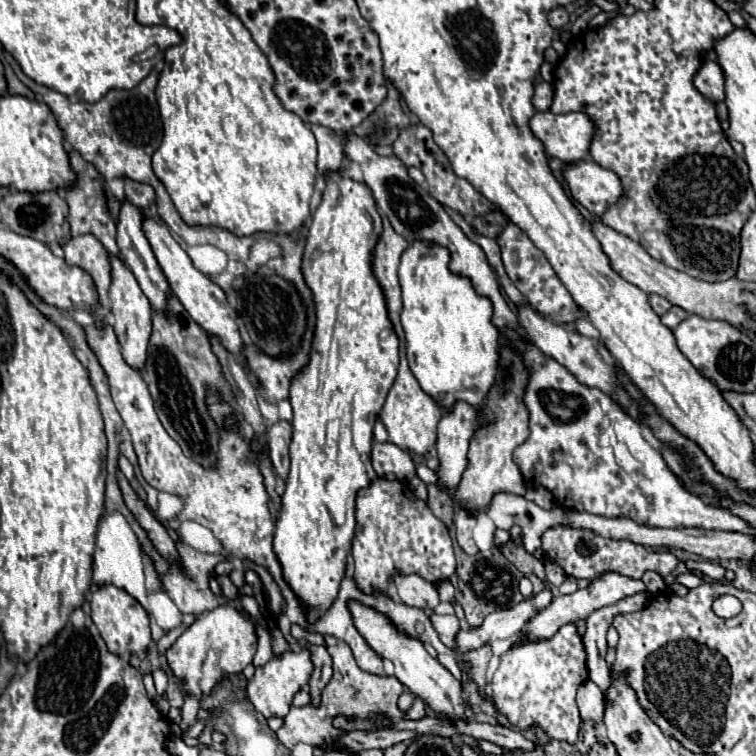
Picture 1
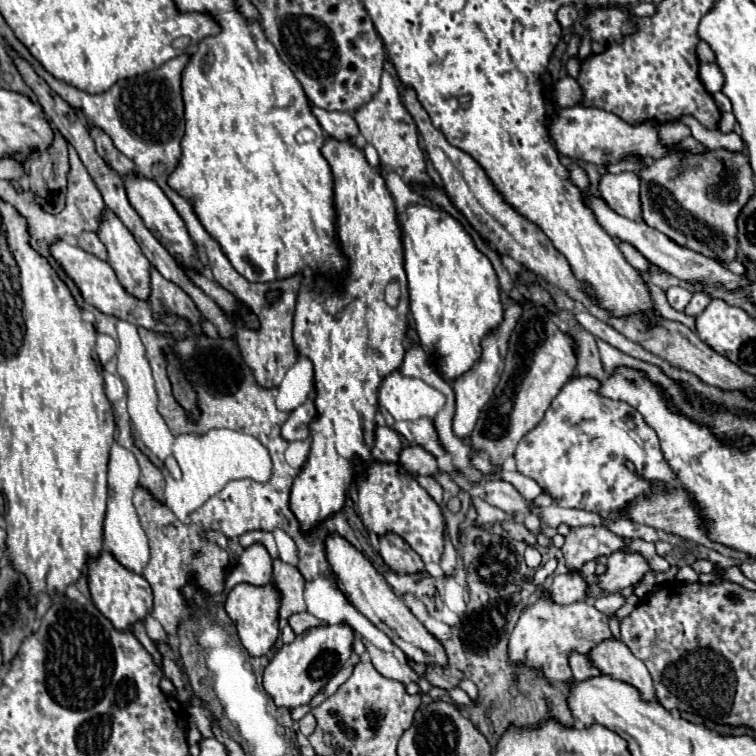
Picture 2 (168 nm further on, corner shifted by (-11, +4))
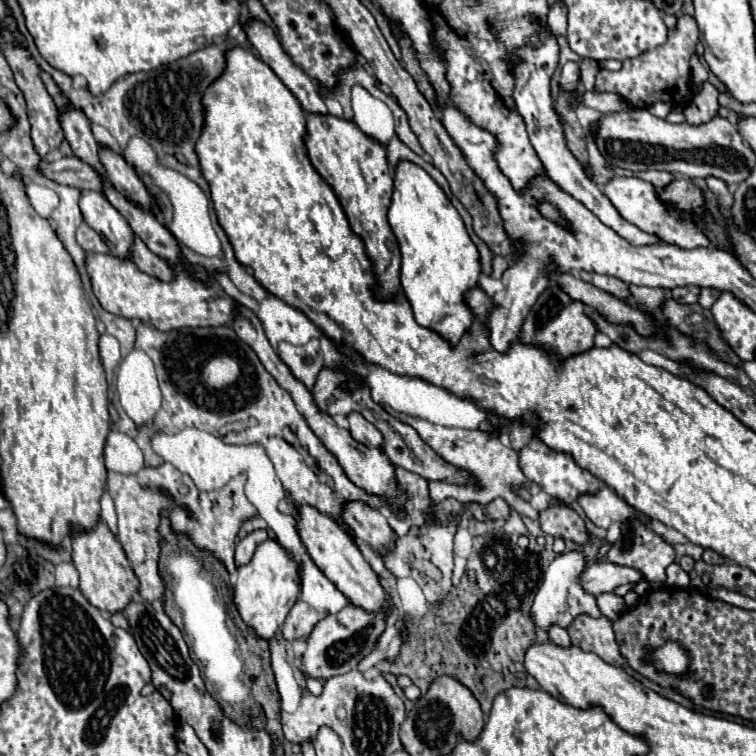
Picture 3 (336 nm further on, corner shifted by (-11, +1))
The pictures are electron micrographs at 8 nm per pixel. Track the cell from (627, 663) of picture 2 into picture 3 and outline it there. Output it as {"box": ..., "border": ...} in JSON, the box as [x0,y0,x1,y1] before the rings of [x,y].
{"box":[566,615,624,667],"border":[[[578,615],[568,625],[566,631],[572,639],[572,645],[576,645],[584,651],[596,653],[606,663],[612,663],[618,667],[624,665],[624,659],[618,651],[618,643],[614,639],[612,623],[604,615],[598,619],[590,617],[590,615]]]}

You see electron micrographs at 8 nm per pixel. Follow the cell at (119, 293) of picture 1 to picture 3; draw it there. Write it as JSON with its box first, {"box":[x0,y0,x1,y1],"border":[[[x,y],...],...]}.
{"box":[80,191,132,255],"border":[[[82,191],[80,211],[84,221],[102,235],[112,255],[128,255],[128,243],[132,243],[132,229],[128,221],[110,205],[110,201],[96,191]]]}

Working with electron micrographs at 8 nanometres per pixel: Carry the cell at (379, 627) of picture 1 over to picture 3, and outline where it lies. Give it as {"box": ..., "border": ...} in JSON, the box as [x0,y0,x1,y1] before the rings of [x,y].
{"box":[296,505,388,611],"border":[[[302,505],[298,509],[296,517],[296,529],[300,535],[300,541],[304,543],[308,555],[318,565],[318,569],[358,607],[364,607],[366,611],[380,611],[380,607],[388,605],[388,595],[384,593],[378,575],[370,567],[370,563],[362,557],[360,549],[354,545],[352,537],[344,527],[340,527],[330,515],[320,513],[316,507]]]}

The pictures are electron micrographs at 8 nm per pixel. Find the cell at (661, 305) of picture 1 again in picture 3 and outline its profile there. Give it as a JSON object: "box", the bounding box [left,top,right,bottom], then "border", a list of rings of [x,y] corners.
{"box":[672,285,700,305],"border":[[[694,285],[674,287],[674,289],[672,289],[672,299],[678,301],[678,303],[684,303],[684,305],[696,303],[696,301],[698,301],[698,295],[700,295],[700,287],[694,287]]]}

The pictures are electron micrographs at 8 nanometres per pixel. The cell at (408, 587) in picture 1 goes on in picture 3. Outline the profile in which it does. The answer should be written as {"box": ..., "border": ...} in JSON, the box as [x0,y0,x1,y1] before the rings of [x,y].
{"box":[340,501,392,549],"border":[[[348,501],[342,507],[340,519],[354,531],[356,537],[370,543],[374,549],[392,549],[392,529],[382,513],[362,501]]]}

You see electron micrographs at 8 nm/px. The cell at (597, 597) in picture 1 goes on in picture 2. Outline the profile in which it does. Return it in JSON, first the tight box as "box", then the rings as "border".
{"box":[586,552,648,598],"border":[[[616,552],[608,556],[606,562],[608,562],[608,570],[604,574],[594,574],[588,580],[588,586],[586,586],[588,598],[592,598],[594,594],[622,592],[624,588],[638,584],[642,576],[648,572],[648,564],[638,552],[634,554]]]}

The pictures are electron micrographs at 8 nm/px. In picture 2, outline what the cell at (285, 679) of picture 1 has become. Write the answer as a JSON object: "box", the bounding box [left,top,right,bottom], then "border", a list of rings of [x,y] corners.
{"box":[264,622,352,708],"border":[[[344,622],[338,626],[318,626],[296,636],[296,642],[284,644],[264,670],[264,690],[272,696],[276,706],[296,708],[308,704],[328,680],[350,660],[352,656],[352,628]]]}

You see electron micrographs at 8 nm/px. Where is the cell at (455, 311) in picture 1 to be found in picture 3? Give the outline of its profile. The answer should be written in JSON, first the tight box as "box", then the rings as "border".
{"box":[388,161,480,343],"border":[[[398,161],[394,169],[394,193],[388,223],[400,247],[400,285],[422,327],[430,327],[456,343],[472,323],[464,307],[464,291],[478,285],[480,255],[470,241],[464,221],[438,183],[418,165]]]}

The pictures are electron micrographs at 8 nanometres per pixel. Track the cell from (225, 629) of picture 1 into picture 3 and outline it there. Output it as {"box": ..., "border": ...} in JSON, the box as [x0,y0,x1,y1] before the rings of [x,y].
{"box":[236,539,300,639],"border":[[[266,539],[258,545],[252,559],[238,569],[236,581],[236,607],[248,627],[262,639],[270,639],[274,631],[286,621],[288,611],[294,607],[300,593],[300,563],[276,539]]]}

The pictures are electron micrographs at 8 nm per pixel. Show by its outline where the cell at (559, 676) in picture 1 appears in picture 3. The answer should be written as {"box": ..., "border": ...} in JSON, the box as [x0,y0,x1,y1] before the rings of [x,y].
{"box":[532,551,602,631],"border":[[[580,551],[562,553],[550,563],[550,567],[544,575],[544,581],[536,593],[534,605],[532,605],[532,619],[534,619],[536,627],[540,627],[544,631],[548,631],[548,623],[568,627],[568,623],[572,623],[572,619],[584,611],[588,611],[588,615],[602,615],[596,605],[596,597],[586,593],[580,585],[580,575],[584,569],[586,569],[586,559]]]}

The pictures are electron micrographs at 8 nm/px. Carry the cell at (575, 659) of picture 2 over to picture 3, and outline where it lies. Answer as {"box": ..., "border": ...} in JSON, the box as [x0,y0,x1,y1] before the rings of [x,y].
{"box":[548,625,570,647],"border":[[[550,625],[550,627],[548,627],[548,637],[550,637],[556,645],[560,645],[560,647],[568,647],[568,645],[570,645],[570,639],[568,639],[566,629],[562,629],[560,625]]]}

